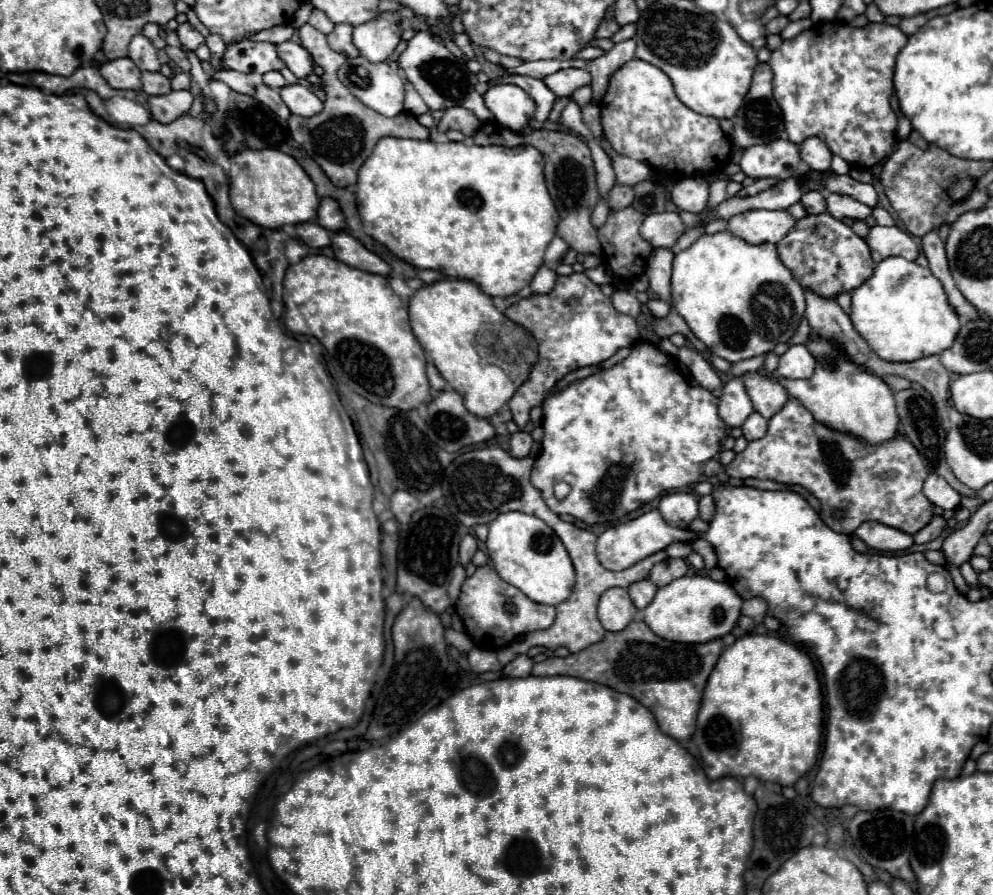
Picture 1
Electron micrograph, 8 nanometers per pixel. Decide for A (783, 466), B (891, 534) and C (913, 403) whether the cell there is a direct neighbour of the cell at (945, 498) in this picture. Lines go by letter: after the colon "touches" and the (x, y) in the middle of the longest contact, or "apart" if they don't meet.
A: touches (923, 491)
B: apart
C: touches (947, 482)

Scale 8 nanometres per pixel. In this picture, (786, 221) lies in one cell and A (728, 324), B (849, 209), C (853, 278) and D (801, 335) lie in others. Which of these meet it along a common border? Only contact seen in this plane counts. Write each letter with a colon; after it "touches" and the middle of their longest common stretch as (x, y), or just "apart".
A: touches (748, 242)
B: apart
C: touches (787, 232)
D: apart

